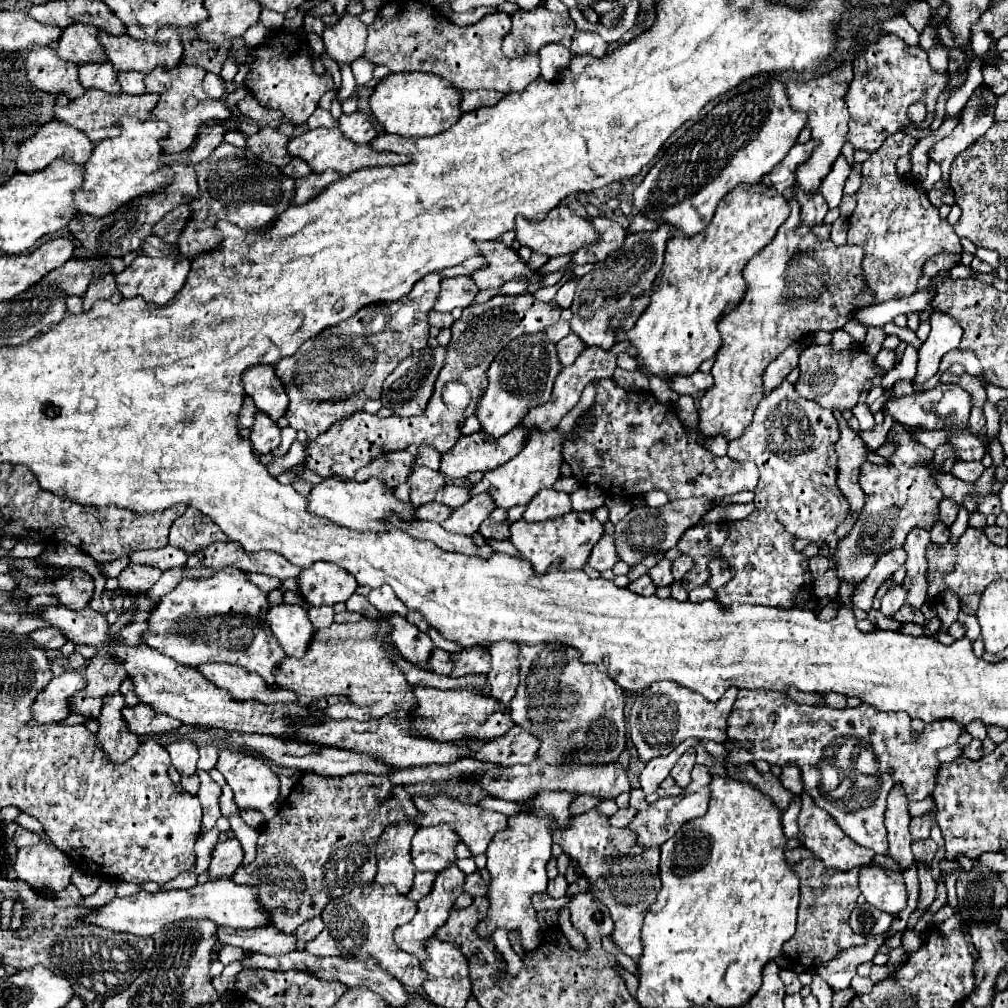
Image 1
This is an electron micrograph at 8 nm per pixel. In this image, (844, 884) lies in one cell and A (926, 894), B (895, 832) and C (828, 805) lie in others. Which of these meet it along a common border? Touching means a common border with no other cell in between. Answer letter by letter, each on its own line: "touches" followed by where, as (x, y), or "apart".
A: apart
B: apart
C: apart

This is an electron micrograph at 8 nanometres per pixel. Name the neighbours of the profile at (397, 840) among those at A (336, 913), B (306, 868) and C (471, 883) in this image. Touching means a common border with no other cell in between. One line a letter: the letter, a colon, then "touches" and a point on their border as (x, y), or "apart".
A: touches (391, 885)
B: touches (377, 842)
C: apart

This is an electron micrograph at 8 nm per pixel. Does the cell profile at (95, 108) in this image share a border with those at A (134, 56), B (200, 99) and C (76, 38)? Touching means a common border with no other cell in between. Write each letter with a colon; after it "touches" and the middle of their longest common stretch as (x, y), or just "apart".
A: apart
B: touches (156, 103)
C: apart

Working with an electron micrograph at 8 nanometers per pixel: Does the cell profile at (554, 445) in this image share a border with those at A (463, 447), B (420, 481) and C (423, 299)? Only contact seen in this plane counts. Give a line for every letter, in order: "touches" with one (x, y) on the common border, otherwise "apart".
A: touches (511, 458)
B: apart
C: apart

